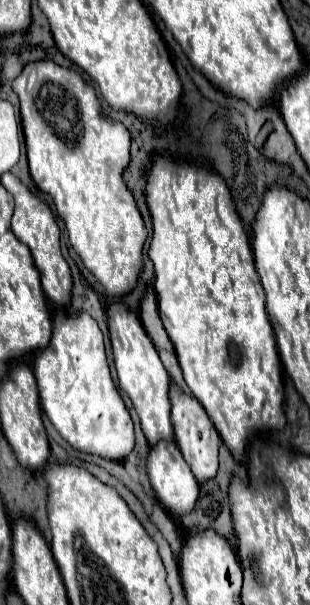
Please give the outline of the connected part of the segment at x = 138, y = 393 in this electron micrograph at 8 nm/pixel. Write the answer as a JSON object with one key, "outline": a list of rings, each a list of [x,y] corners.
{"outline":[[[123,304],[107,306],[107,320],[109,320],[113,360],[115,360],[119,386],[129,394],[149,446],[155,446],[159,440],[173,440],[175,434],[173,434],[173,424],[171,424],[171,402],[169,402],[171,380],[159,360],[159,354],[153,342],[143,330],[139,318],[133,312],[129,312],[127,306]]]}

